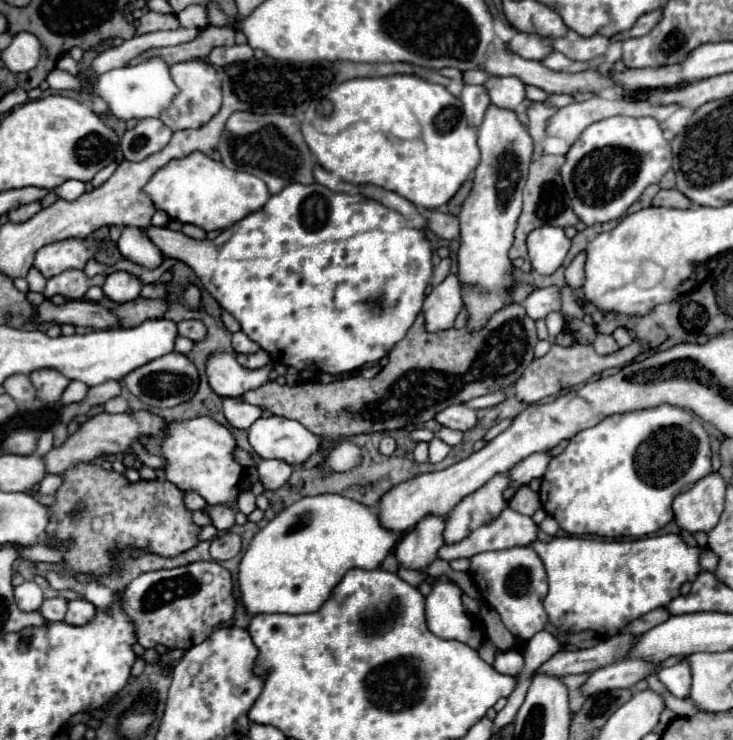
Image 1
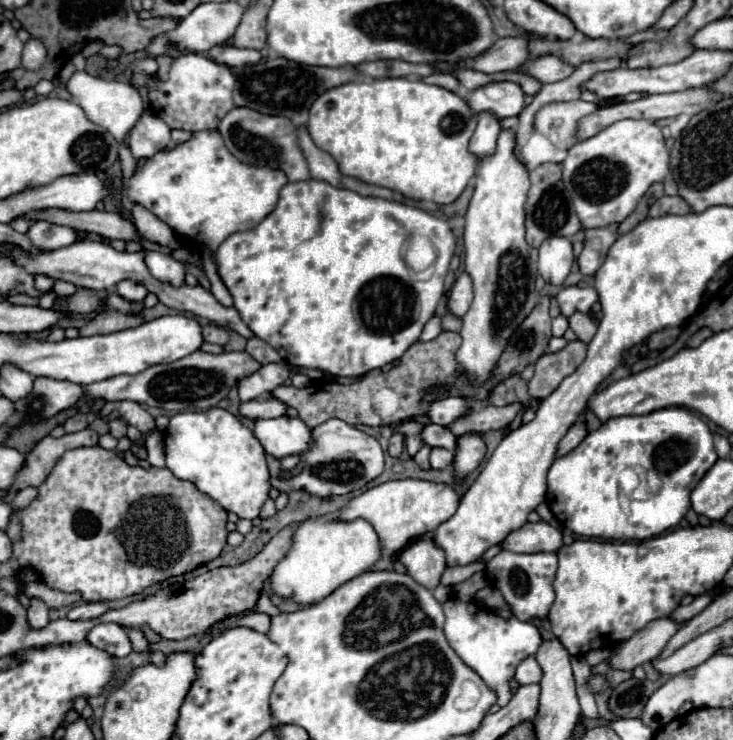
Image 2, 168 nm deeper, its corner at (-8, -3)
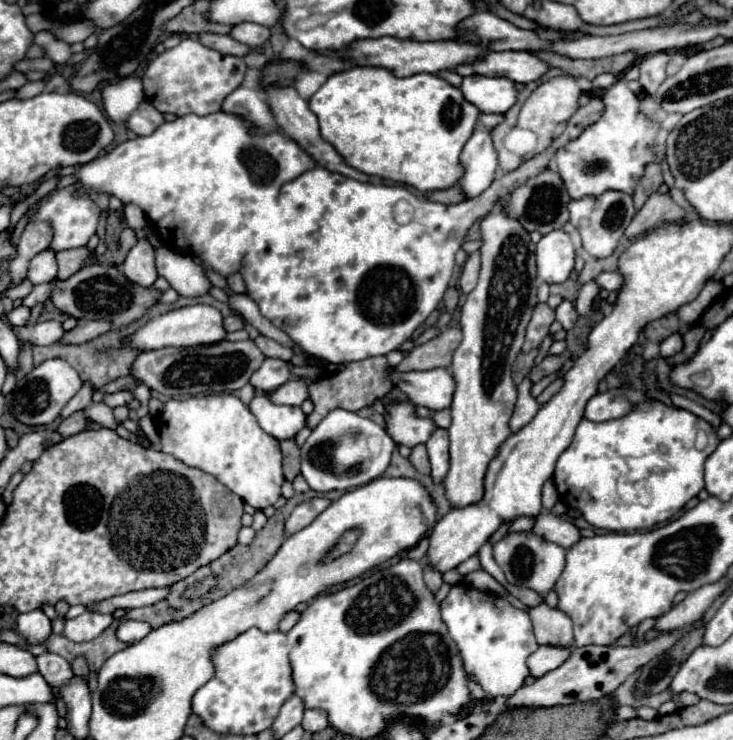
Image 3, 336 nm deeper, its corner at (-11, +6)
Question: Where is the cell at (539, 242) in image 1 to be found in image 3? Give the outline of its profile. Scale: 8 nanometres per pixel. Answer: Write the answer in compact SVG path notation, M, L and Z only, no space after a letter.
M551 231L541 237L535 249L537 275L545 283L563 283L575 265L575 249L565 231Z

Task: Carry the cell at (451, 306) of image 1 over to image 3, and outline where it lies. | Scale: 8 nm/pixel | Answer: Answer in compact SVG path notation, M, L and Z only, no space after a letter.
M475 251L475 253L469 255L469 259L467 259L467 263L463 265L463 271L461 271L459 289L463 293L471 293L471 289L477 285L479 271L481 271L481 255L479 255L479 251Z

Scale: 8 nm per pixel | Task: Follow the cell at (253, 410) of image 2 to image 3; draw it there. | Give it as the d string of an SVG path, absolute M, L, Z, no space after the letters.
M289 379L283 383L275 393L269 393L269 399L279 405L301 405L309 397L307 381L303 379Z

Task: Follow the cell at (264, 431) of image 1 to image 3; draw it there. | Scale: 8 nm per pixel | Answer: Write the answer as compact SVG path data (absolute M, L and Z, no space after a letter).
M255 393L249 409L257 417L261 429L279 441L295 437L305 425L305 413L301 407L275 405L265 393Z

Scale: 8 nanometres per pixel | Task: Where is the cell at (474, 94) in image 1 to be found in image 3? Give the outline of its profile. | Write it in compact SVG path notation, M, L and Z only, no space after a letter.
M475 131L465 143L461 153L461 165L465 169L459 179L465 199L481 195L497 175L497 151L491 143L489 131Z

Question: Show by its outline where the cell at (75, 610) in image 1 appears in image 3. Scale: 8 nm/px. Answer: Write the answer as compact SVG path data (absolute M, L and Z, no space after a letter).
M125 619L119 629L117 629L117 637L125 643L135 643L135 641L141 641L147 633L151 631L151 625L145 623L145 621L129 621Z

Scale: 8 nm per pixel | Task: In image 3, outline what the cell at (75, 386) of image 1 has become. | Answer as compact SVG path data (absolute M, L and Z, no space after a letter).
M219 341L199 347L163 347L145 351L137 357L131 375L145 383L149 389L159 391L173 399L231 393L249 383L249 377L261 367L265 355L249 341Z

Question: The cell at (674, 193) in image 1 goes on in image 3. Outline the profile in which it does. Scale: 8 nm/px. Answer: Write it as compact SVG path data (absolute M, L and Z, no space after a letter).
M653 193L647 199L647 203L637 211L631 225L625 229L625 235L627 239L633 239L661 223L675 223L675 221L681 221L683 217L685 217L685 211L671 199L669 193L665 195Z

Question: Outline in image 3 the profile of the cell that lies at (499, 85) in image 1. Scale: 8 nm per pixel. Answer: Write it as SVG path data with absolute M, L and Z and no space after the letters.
M471 75L461 83L463 97L481 113L507 113L517 101L517 91L511 79Z

